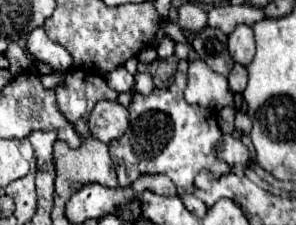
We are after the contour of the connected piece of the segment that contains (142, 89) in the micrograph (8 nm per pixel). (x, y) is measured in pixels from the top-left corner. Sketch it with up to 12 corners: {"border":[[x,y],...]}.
{"border":[[147,73],[135,76],[132,90],[143,95],[152,92],[155,85]]}

